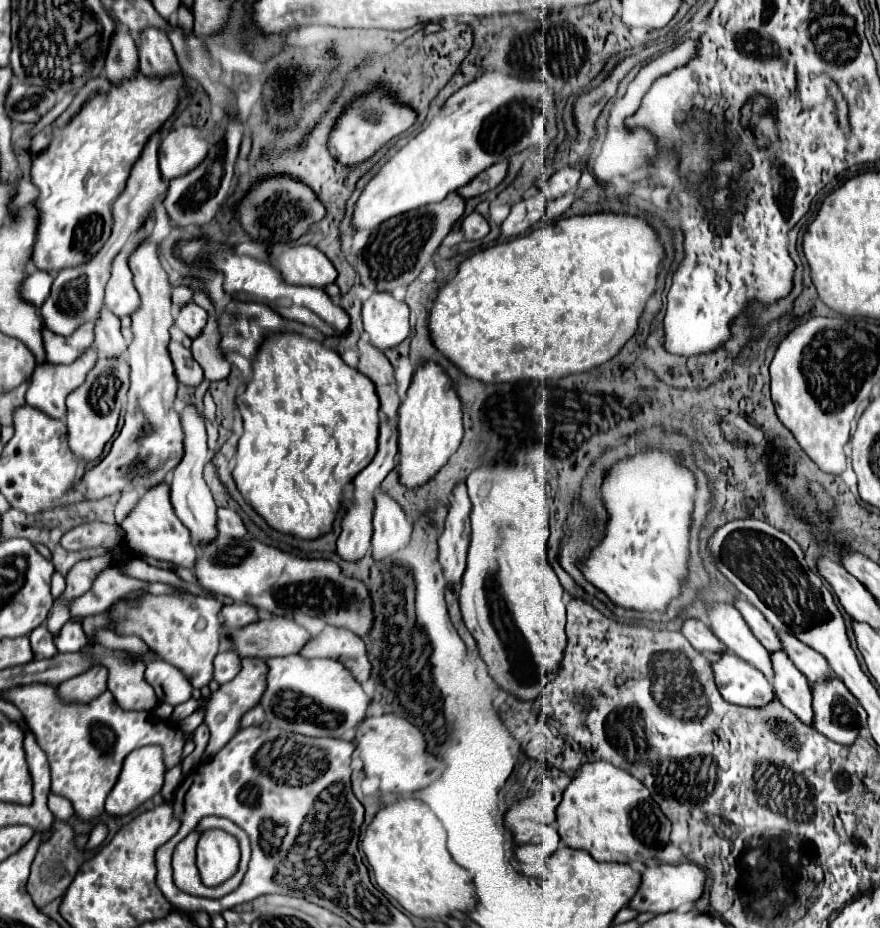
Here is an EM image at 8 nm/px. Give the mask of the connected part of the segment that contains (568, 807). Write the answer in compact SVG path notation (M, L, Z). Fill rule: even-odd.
M585 762L557 806L557 828L561 842L587 850L599 862L647 862L669 842L671 824L653 802L651 792L629 772L609 762Z

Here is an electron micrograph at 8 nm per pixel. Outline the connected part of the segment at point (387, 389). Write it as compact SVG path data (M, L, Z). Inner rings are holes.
M359 342L357 370L375 384L375 392L381 402L381 412L389 420L395 420L397 408L399 408L399 396L395 392L393 366L385 358L385 354L381 350L377 350L375 346L371 346L369 342Z

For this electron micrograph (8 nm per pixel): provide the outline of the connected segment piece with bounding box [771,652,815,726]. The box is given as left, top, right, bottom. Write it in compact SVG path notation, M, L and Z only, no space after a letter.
M775 652L771 654L771 660L775 664L775 680L773 688L779 696L779 702L785 704L803 724L813 726L813 696L811 696L811 684L809 680L791 664L787 654Z

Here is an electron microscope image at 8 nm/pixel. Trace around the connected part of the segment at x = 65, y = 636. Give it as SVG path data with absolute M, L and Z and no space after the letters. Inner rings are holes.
M71 620L61 628L61 634L55 638L55 646L59 652L79 652L79 648L83 650L87 642L89 638L83 632L81 624L71 622Z

